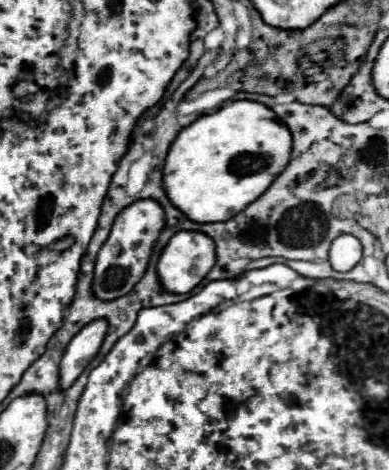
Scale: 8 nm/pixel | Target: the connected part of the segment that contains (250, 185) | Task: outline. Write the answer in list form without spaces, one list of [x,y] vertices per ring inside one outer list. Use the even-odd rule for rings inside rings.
[[[232,100],[212,114],[198,116],[192,124],[180,130],[176,140],[170,144],[164,162],[162,170],[164,190],[172,206],[176,206],[192,222],[230,220],[250,202],[254,202],[260,194],[264,194],[264,190],[268,190],[274,178],[290,162],[290,148],[292,148],[290,130],[274,116],[274,112],[268,106],[252,100]]]

